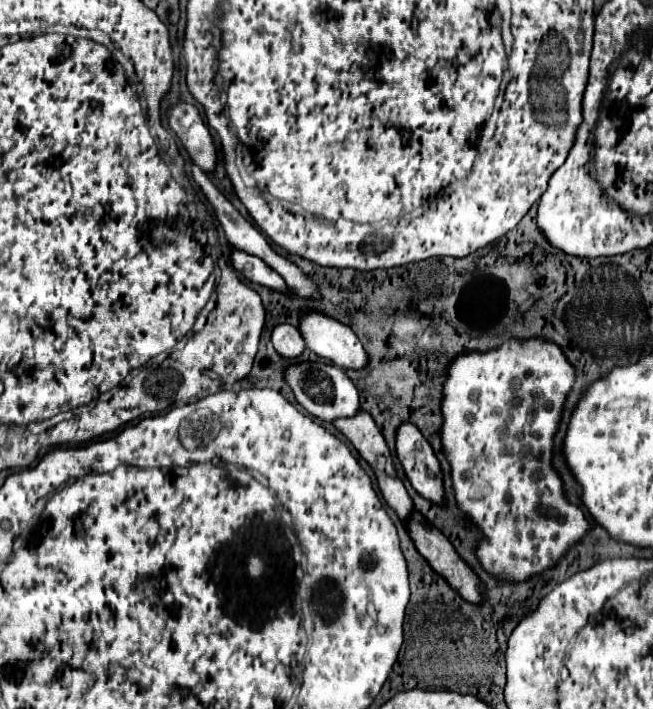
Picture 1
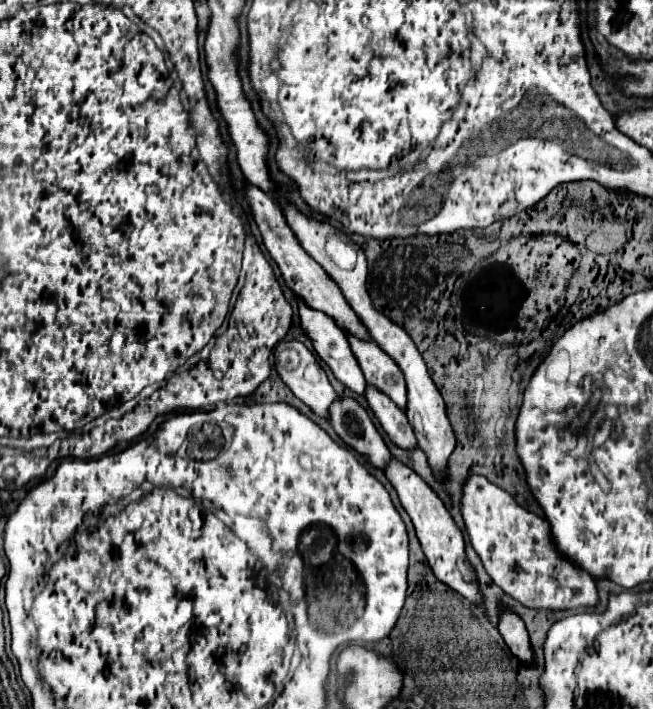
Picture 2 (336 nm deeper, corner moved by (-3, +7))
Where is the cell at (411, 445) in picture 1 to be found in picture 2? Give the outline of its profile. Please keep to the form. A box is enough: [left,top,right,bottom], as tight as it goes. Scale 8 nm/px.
[462,474,598,610]

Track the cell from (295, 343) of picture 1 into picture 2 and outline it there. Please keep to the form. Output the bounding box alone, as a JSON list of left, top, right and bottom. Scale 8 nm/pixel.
[274,340,336,418]

